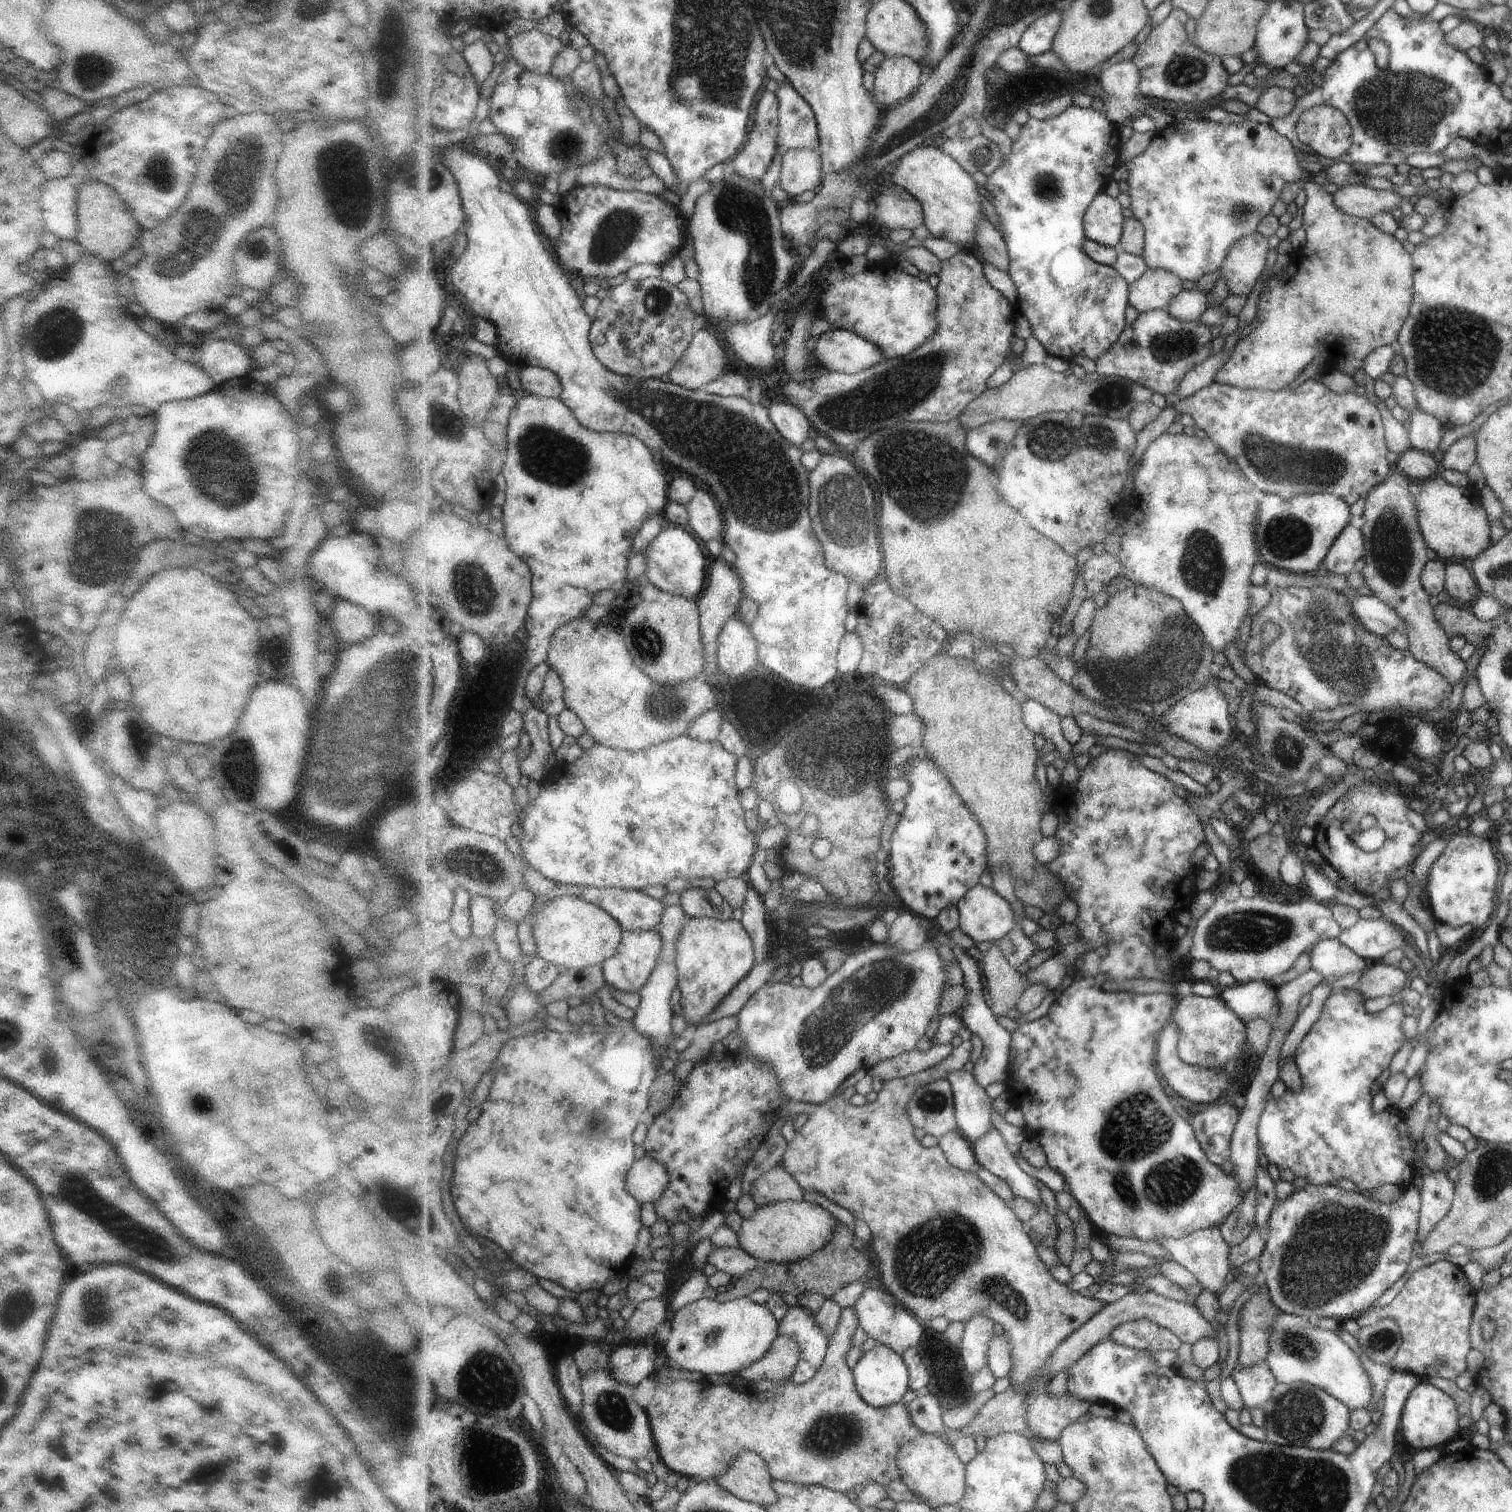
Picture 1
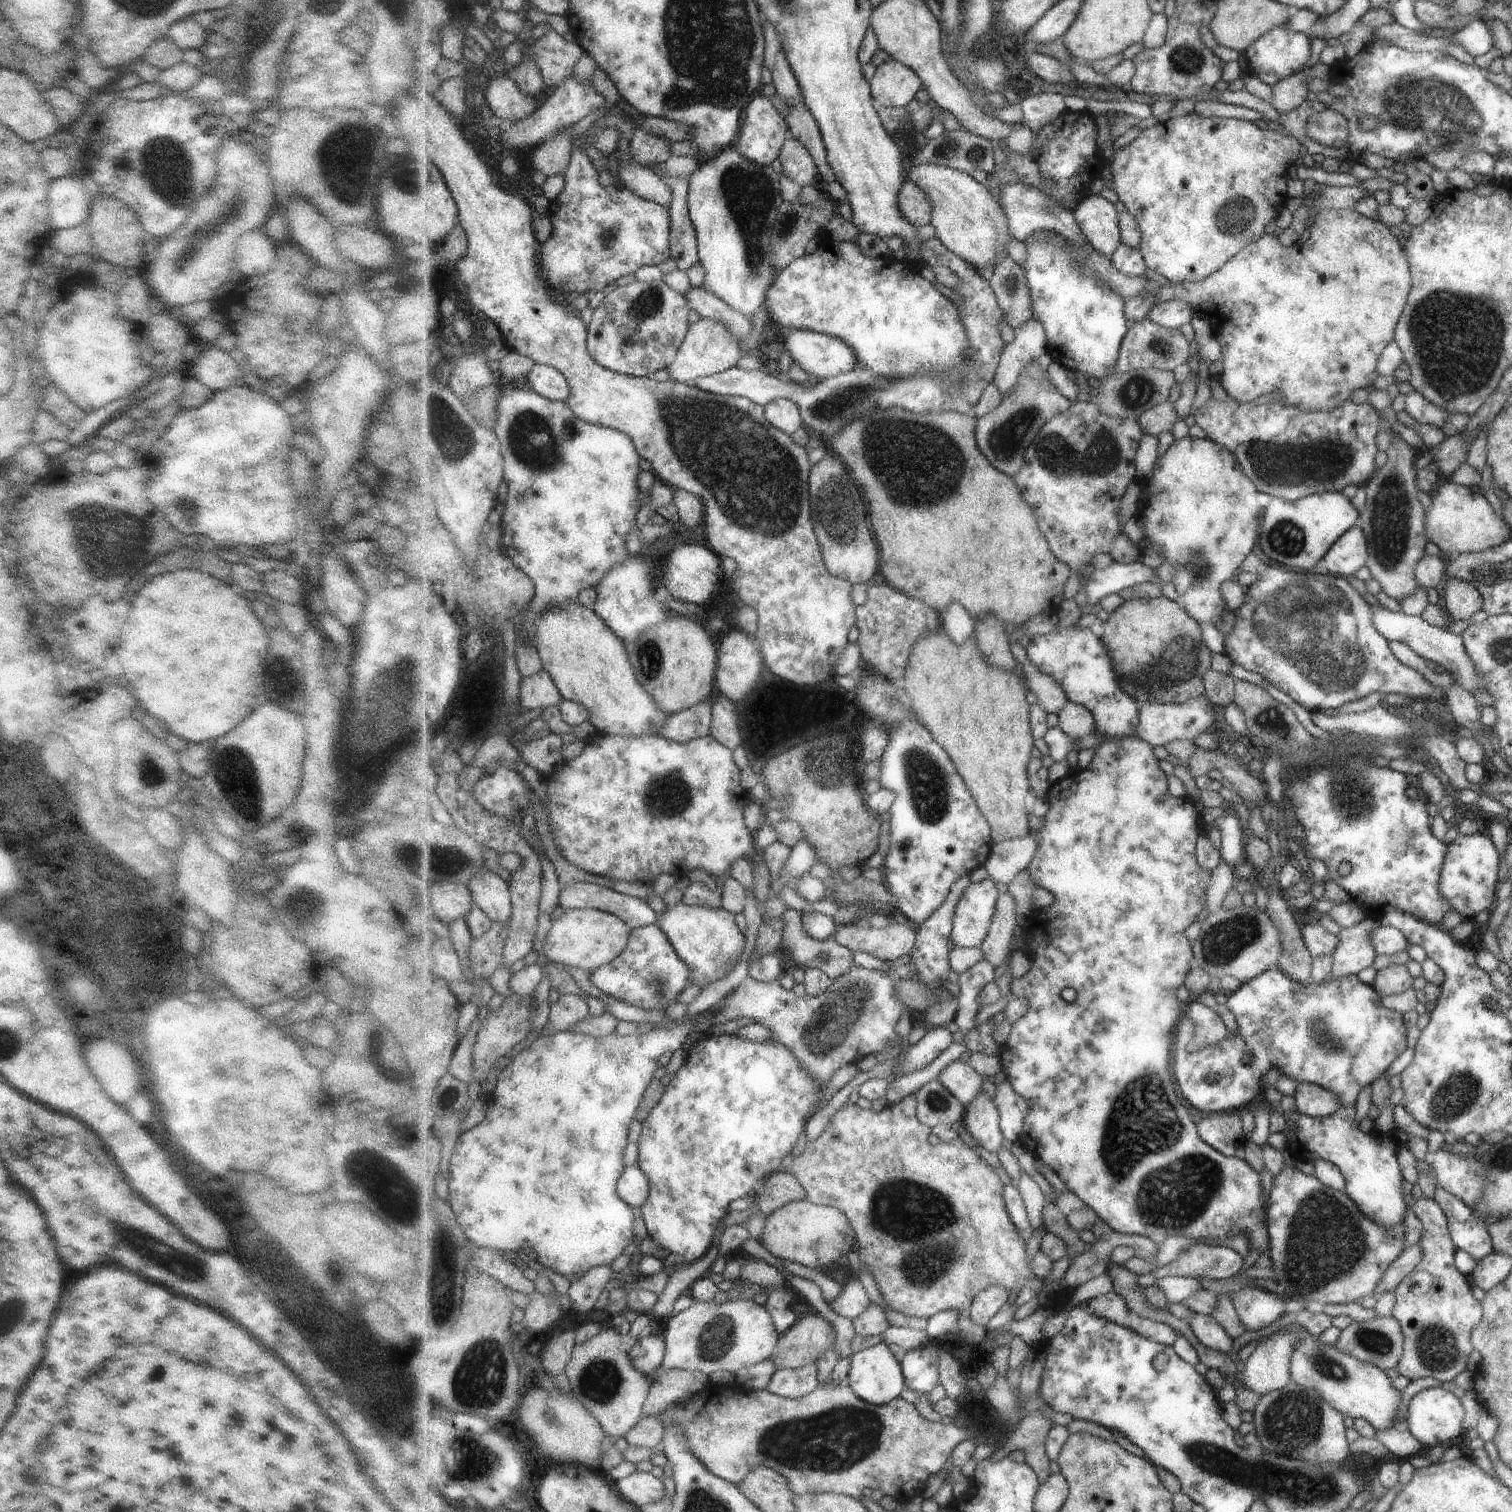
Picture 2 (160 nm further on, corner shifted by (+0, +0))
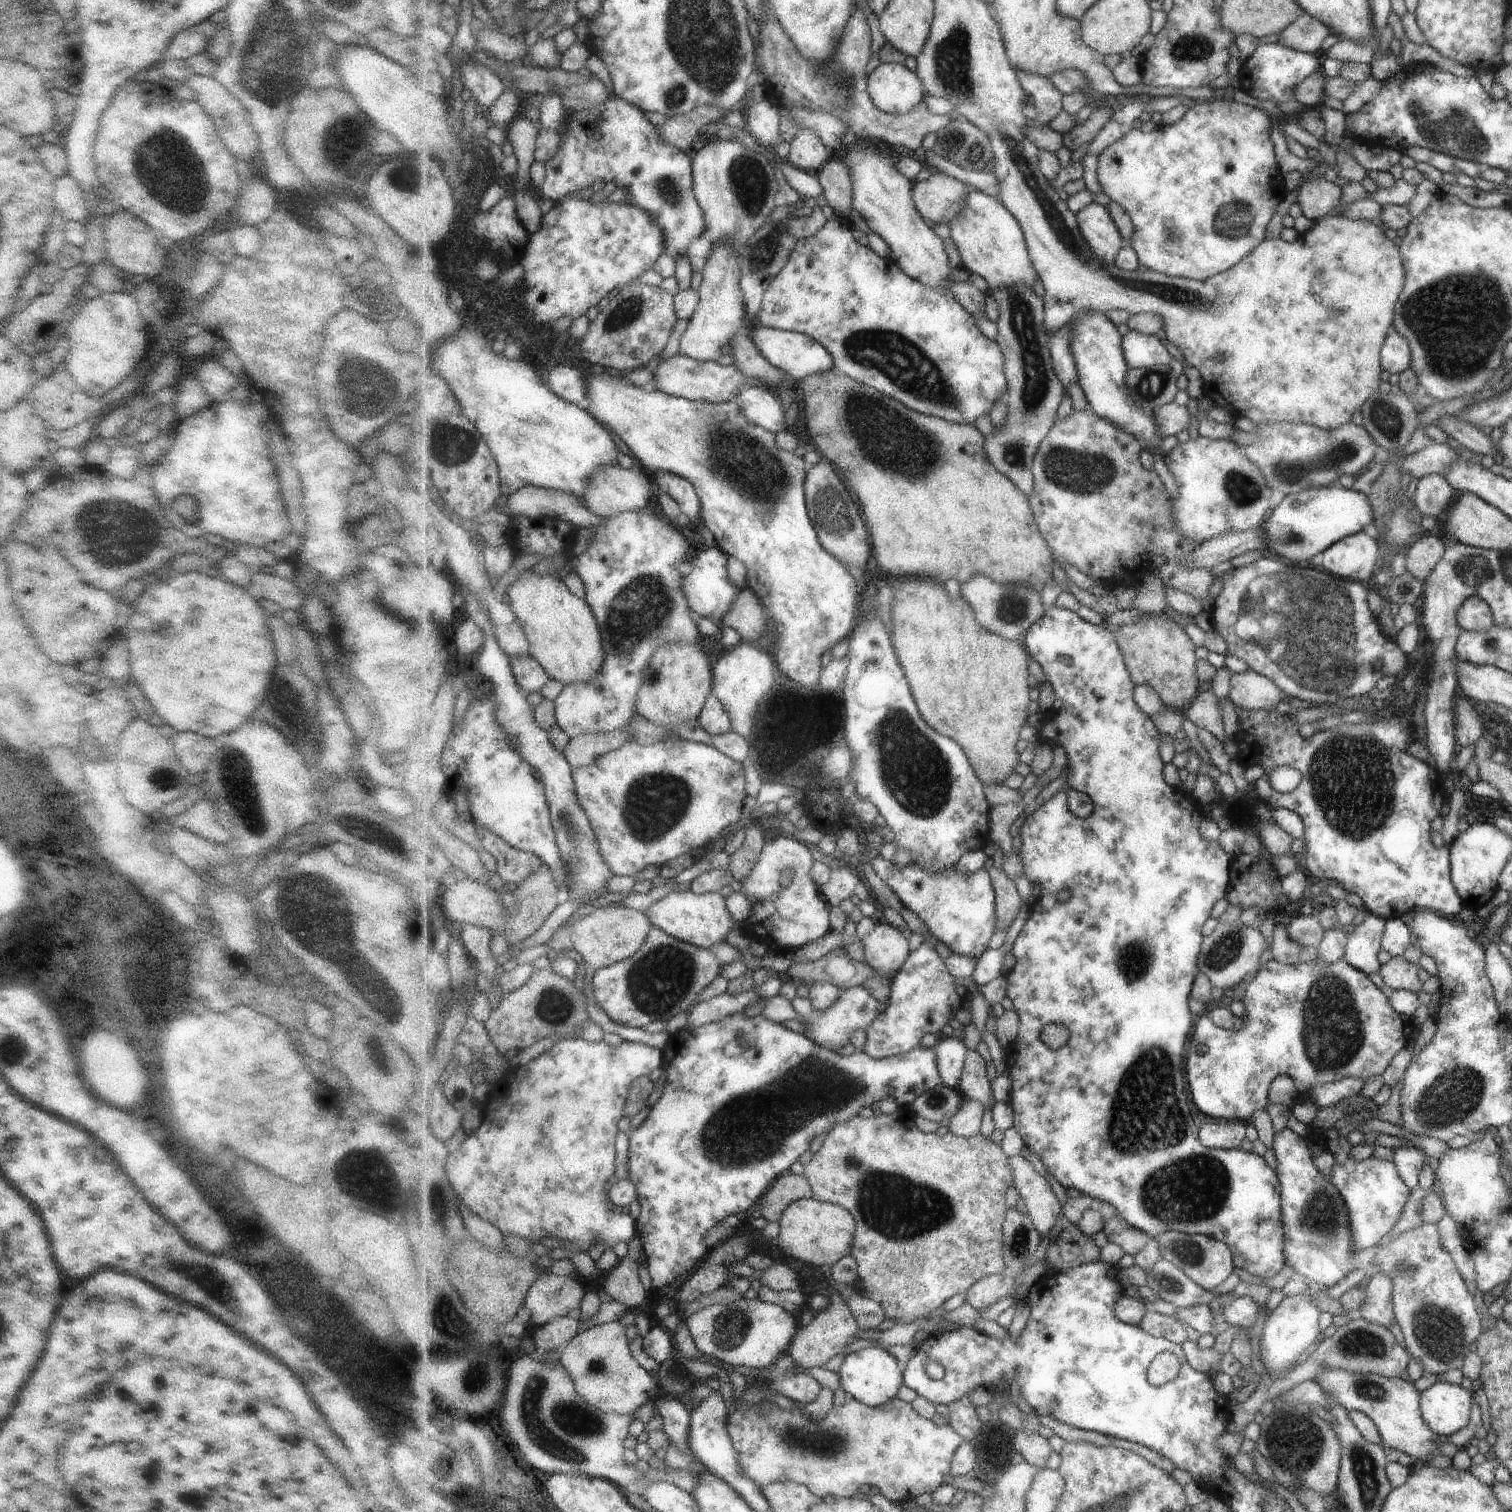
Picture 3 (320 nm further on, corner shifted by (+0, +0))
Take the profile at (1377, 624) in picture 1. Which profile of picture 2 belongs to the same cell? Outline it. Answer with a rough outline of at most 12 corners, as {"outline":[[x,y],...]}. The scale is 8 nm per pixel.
{"outline":[[1370,606],[1387,640],[1445,670],[1450,683],[1472,692],[1484,682],[1466,657],[1460,635],[1419,616]]}

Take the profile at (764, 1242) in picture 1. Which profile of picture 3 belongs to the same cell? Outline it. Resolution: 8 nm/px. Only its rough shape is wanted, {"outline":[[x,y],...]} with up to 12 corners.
{"outline":[[797,1200],[779,1248],[832,1266],[852,1254],[856,1218],[843,1205]]}

